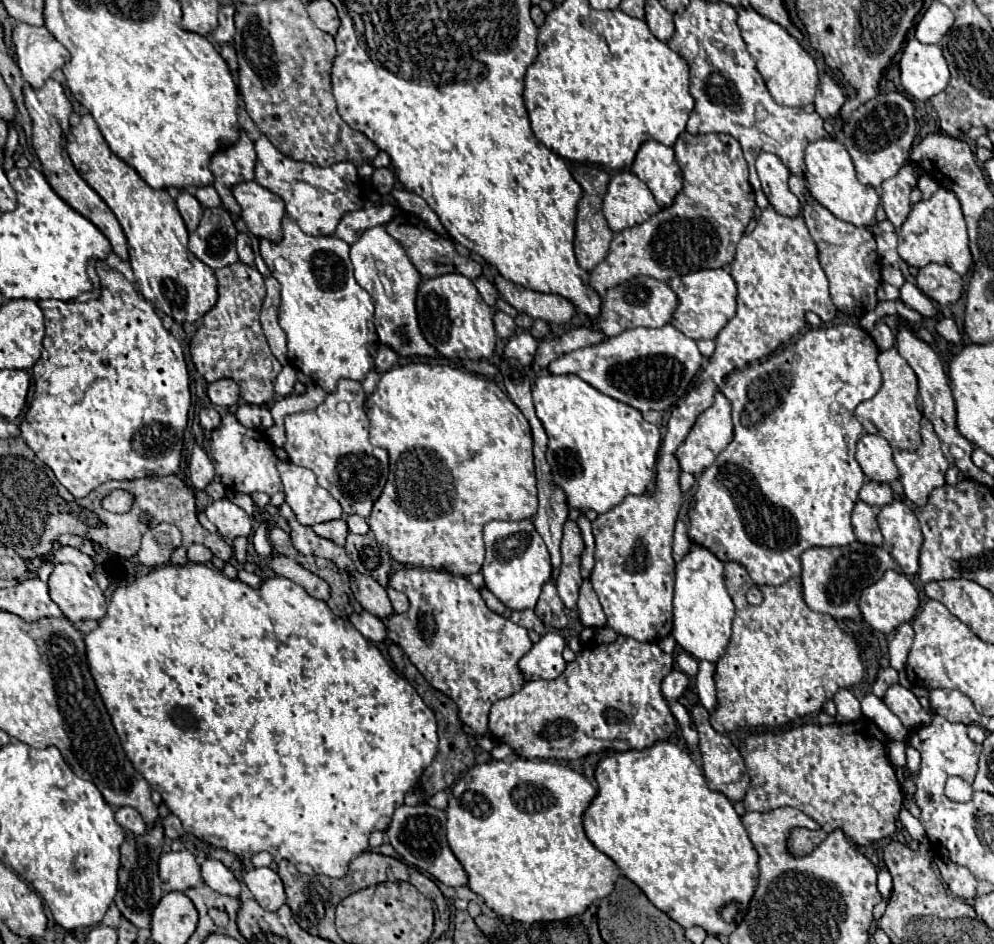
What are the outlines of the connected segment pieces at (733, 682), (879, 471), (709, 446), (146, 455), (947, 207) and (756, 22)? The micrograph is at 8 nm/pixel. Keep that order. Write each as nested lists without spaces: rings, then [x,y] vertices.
[[[725,563],[725,587],[735,603],[735,619],[731,641],[725,655],[715,663],[715,683],[717,683],[717,709],[711,713],[711,725],[719,733],[735,731],[737,727],[757,727],[757,725],[785,725],[803,715],[821,711],[827,699],[839,689],[849,689],[863,677],[861,663],[861,637],[849,637],[831,615],[811,611],[801,597],[801,579],[793,577],[779,587],[759,587],[763,595],[761,605],[749,605],[745,593],[753,587],[753,581],[745,567],[739,563]]]
[[[865,433],[857,443],[857,461],[871,481],[891,483],[899,477],[899,471],[893,463],[893,449],[891,445],[879,437]]]
[[[717,391],[715,393],[715,403],[697,417],[697,421],[695,421],[695,425],[693,425],[687,441],[677,449],[677,459],[679,459],[681,471],[693,473],[693,475],[701,473],[705,467],[713,465],[713,461],[717,459],[717,455],[731,443],[731,439],[733,439],[731,403],[729,403],[729,399],[723,393]]]
[[[97,261],[95,265],[97,275],[101,277],[101,297],[95,301],[39,301],[45,315],[45,339],[43,339],[43,353],[39,361],[33,367],[33,379],[35,379],[35,397],[19,425],[21,437],[29,445],[29,449],[53,469],[59,483],[73,495],[73,497],[87,497],[91,491],[95,491],[105,481],[127,481],[127,479],[141,479],[149,475],[173,475],[179,471],[181,463],[181,449],[183,449],[183,431],[187,427],[187,413],[191,405],[191,393],[189,393],[189,373],[183,357],[183,349],[179,341],[163,327],[161,319],[155,315],[155,307],[147,303],[133,285],[115,269],[111,269],[105,261]]]
[[[941,187],[929,201],[919,201],[917,205],[913,205],[907,221],[899,229],[899,255],[911,267],[925,267],[927,263],[939,263],[949,265],[959,275],[969,271],[971,251],[969,251],[967,227],[963,221],[961,205],[951,191]]]
[[[739,9],[737,25],[771,97],[785,107],[805,107],[807,103],[813,103],[819,85],[819,69],[811,53],[803,45],[799,45],[799,41],[791,37],[781,25],[773,23],[771,19],[765,19],[753,9]]]

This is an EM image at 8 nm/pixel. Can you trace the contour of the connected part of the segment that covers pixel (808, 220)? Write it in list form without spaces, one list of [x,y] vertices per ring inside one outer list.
[[[819,203],[805,205],[801,215],[819,251],[819,263],[829,279],[829,291],[831,291],[833,305],[841,313],[853,319],[859,319],[867,311],[873,311],[877,305],[875,291],[881,283],[877,245],[875,245],[873,235],[865,227],[855,227],[851,223],[837,219],[831,211],[827,211]]]

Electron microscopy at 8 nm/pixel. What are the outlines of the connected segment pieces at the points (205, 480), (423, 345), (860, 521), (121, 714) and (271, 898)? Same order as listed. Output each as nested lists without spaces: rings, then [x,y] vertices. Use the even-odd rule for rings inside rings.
[[[195,445],[193,451],[191,451],[189,473],[191,473],[191,483],[193,483],[195,489],[205,489],[211,483],[213,475],[215,475],[211,459],[203,451],[203,447],[199,447],[199,445]]]
[[[371,227],[357,243],[351,245],[351,261],[357,283],[371,295],[375,303],[375,329],[379,343],[393,349],[399,357],[439,357],[439,353],[425,341],[415,309],[415,295],[421,283],[419,271],[409,261],[405,249],[383,227]]]
[[[861,499],[855,503],[853,515],[851,515],[851,525],[853,525],[853,533],[859,543],[877,545],[877,547],[883,545],[883,537],[881,537],[879,525],[877,525],[875,509],[871,505],[863,503]]]
[[[169,563],[157,567],[111,595],[107,615],[97,629],[85,635],[85,651],[89,671],[127,759],[147,779],[151,789],[161,793],[163,803],[181,819],[187,833],[237,857],[269,851],[277,861],[287,859],[305,875],[343,877],[349,861],[369,849],[369,835],[389,827],[395,807],[403,805],[405,795],[437,753],[437,721],[419,693],[385,661],[375,643],[369,643],[349,621],[331,613],[325,601],[309,597],[303,587],[287,577],[265,579],[259,589],[253,589],[239,579],[231,581],[211,563]]]
[[[255,867],[245,873],[245,885],[253,893],[253,899],[267,911],[277,911],[285,903],[285,891],[281,877],[269,867]]]

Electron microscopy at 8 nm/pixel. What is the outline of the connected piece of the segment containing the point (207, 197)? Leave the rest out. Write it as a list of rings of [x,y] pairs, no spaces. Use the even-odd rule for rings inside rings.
[[[199,187],[195,197],[203,207],[219,207],[221,205],[221,199],[213,187]]]

